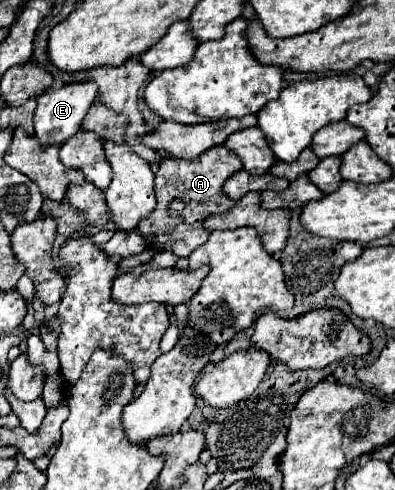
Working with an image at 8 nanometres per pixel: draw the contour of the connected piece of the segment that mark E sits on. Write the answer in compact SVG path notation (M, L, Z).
M69 84L59 90L47 90L45 94L41 94L37 98L37 108L35 108L35 116L33 116L35 138L39 140L39 144L43 148L53 146L53 144L61 146L69 138L73 138L79 132L87 110L95 102L95 96L97 96L95 84Z

